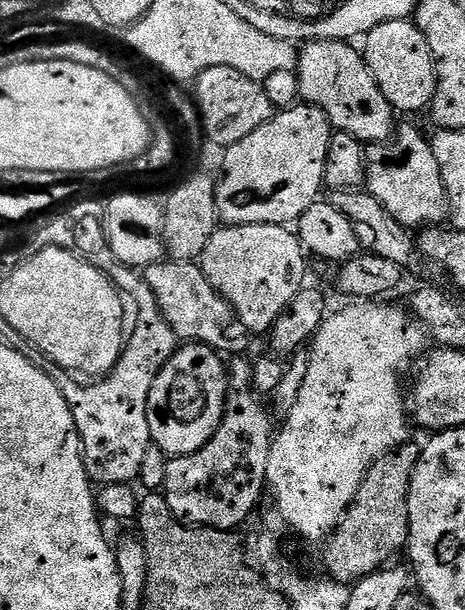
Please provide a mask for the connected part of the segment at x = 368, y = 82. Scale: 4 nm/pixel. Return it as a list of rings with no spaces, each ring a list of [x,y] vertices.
[[[310,40],[299,49],[295,74],[300,100],[326,113],[336,132],[350,134],[365,145],[391,141],[398,128],[397,113],[374,82],[361,49],[352,47],[356,46],[343,40]]]

